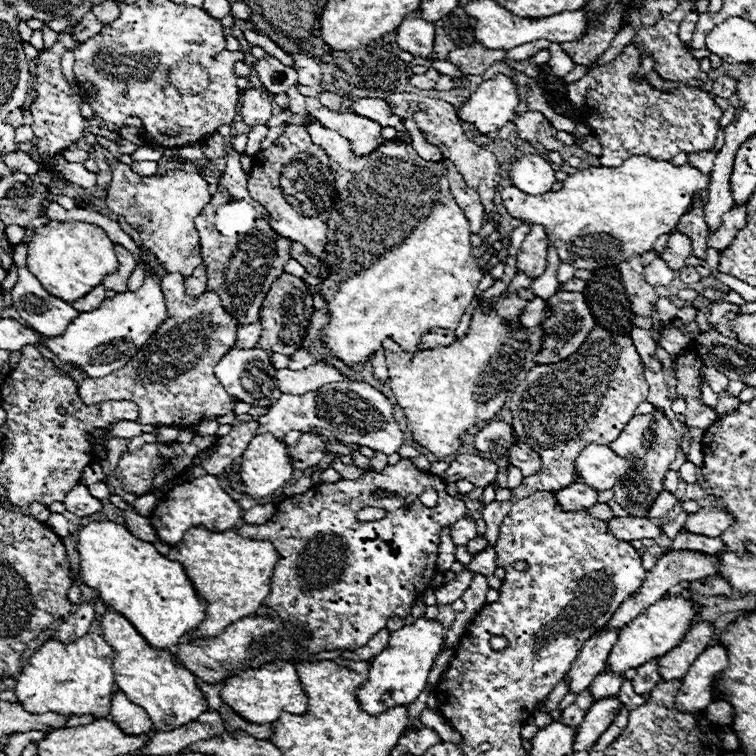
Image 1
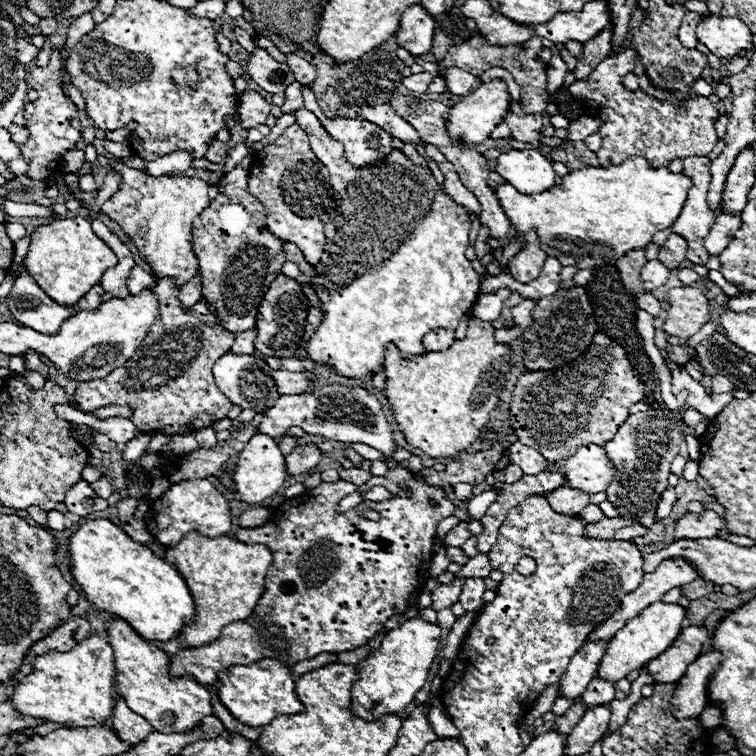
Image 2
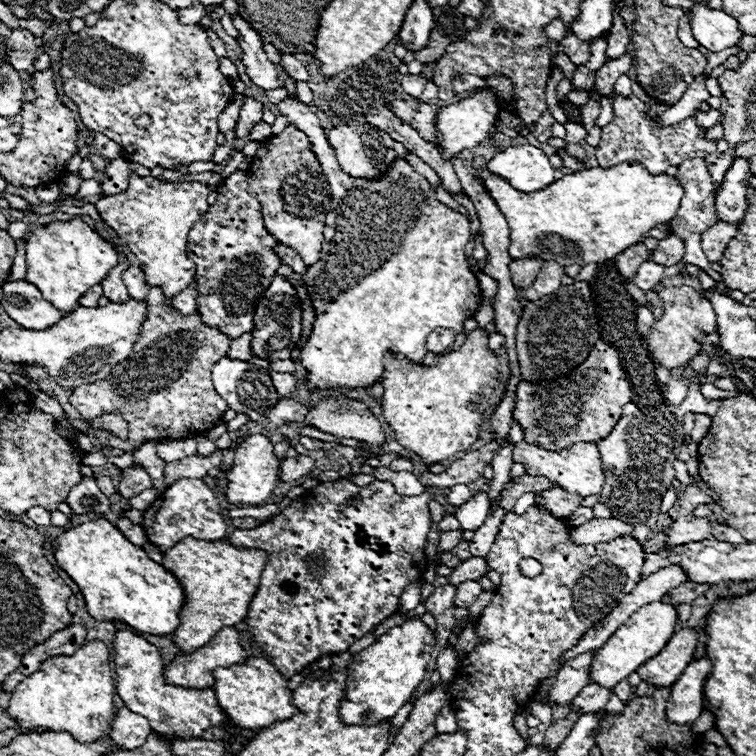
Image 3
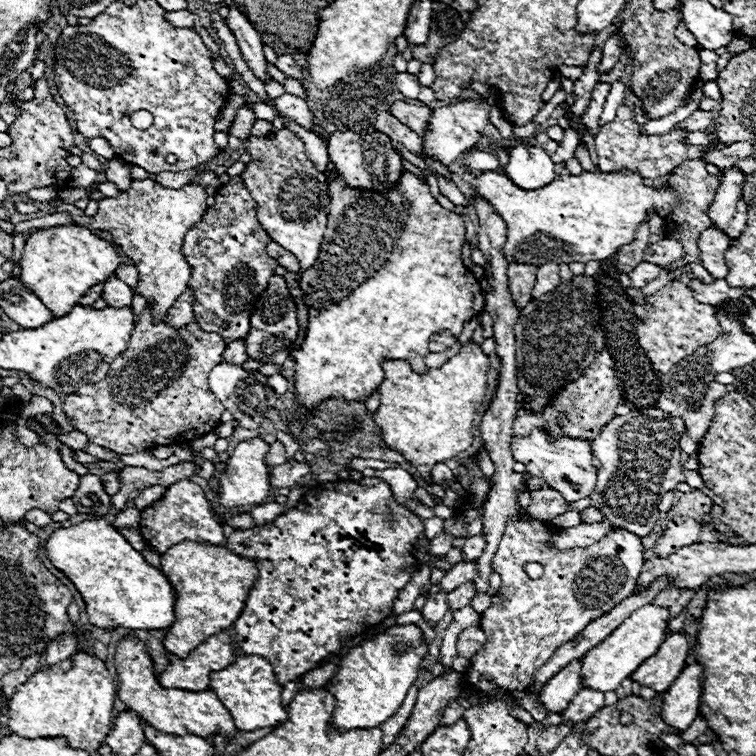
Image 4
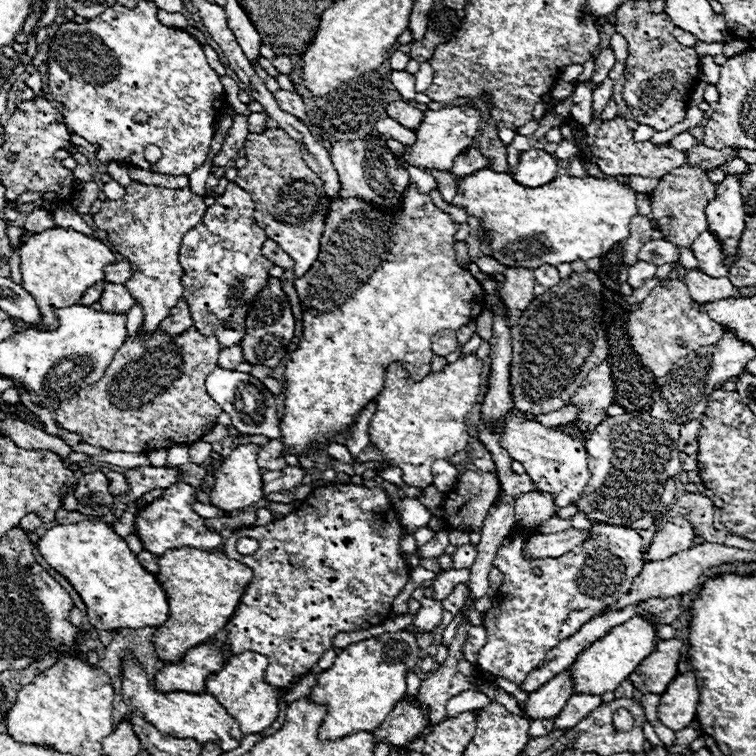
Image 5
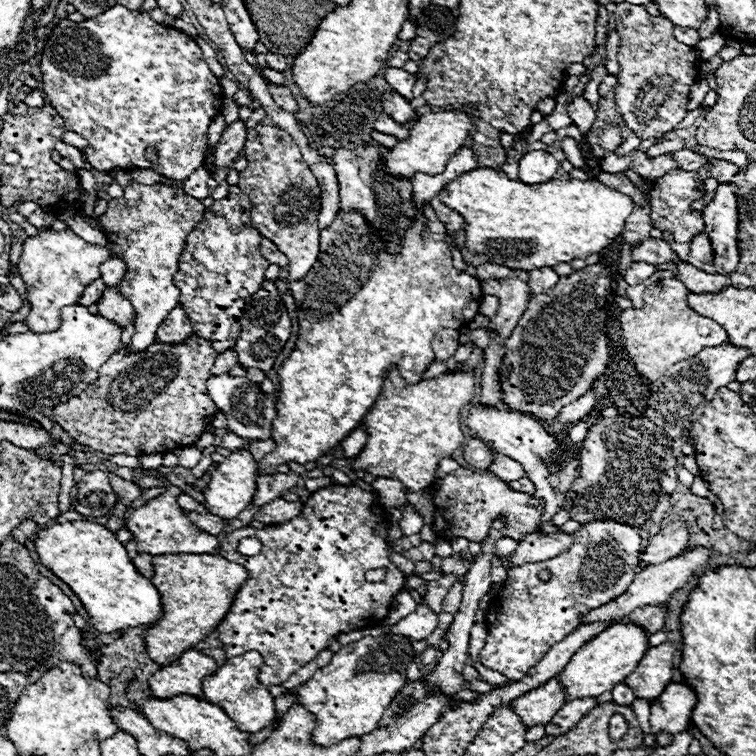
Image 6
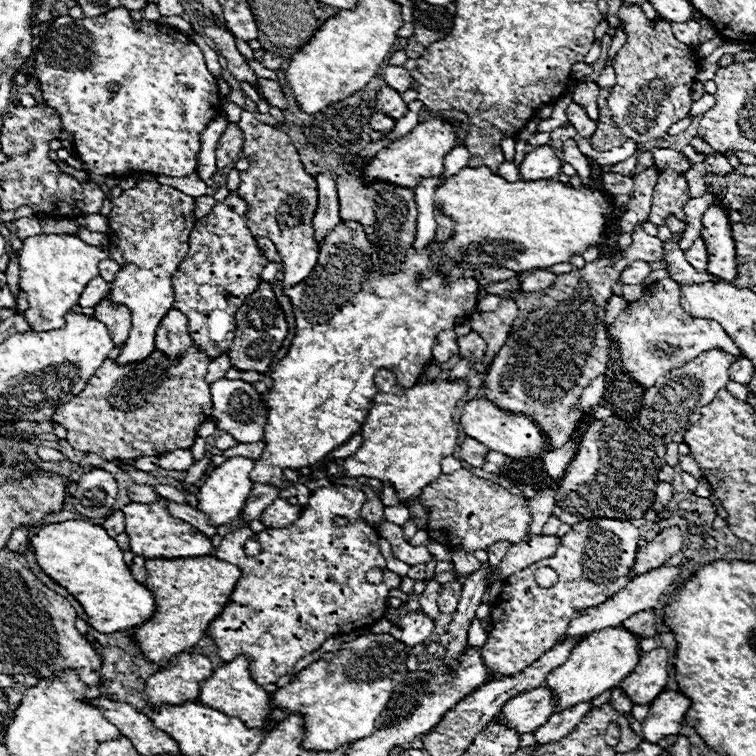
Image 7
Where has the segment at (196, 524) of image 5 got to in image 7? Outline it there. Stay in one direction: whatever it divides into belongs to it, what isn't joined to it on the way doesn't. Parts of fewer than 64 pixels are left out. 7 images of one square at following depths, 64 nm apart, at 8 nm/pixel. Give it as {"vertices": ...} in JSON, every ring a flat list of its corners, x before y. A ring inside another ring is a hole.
{"vertices":[[158,498,150,504,130,502,122,508,126,518,126,534,130,536,130,548,134,556,144,556,146,560,154,558,188,558,188,556,208,556,212,548,212,540,200,534,188,522,174,518,168,514,168,498]]}

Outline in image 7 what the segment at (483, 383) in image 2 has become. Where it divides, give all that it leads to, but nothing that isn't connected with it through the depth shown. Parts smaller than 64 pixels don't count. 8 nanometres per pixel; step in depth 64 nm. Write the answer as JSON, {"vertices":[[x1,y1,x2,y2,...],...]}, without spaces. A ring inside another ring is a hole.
{"vertices":[[384,368,376,372,376,388,378,388,378,394,374,396,372,408,360,430,364,442,354,456,344,460,344,466,342,466,346,470,344,476,366,476,366,478,376,478,380,482,390,482,394,484,398,498,406,502,414,496,420,496,424,486,428,486,432,480,436,480,442,474,440,472,442,458,450,456,454,448,458,446,458,428,454,422,454,410,466,396,468,382,466,380,454,380,454,382,432,380,432,382,416,384,412,388,404,388,398,384,396,374]]}

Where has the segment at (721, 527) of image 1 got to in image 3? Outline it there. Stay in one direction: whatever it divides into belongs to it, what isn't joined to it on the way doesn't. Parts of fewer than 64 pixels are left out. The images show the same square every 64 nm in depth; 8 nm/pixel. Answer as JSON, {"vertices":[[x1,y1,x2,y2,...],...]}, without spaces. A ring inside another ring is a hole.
{"vertices":[[682,516,672,522,670,534,668,534,668,546,676,544,688,544,696,540,704,540,712,534,712,524,708,518,696,518,696,516]]}

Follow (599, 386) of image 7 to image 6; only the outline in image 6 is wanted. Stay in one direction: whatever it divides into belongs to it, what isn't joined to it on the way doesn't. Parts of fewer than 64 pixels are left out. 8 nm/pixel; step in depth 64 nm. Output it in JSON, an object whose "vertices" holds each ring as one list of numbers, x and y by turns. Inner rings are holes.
{"vertices":[[588,390,580,400,574,400,572,404,564,406,564,408,560,410,560,414,556,416,556,420,562,422,562,424,574,424,576,420,584,418,584,416,594,408,594,404,596,404,596,398,594,398,592,390]]}

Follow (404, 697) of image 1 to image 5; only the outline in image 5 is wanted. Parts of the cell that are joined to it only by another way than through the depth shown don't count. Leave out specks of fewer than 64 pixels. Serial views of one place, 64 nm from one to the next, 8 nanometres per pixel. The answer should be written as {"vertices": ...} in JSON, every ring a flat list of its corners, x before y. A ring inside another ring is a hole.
{"vertices":[[408,630,384,632,344,648,334,664,322,672,318,686,310,692,312,700,328,704,320,738,342,738,352,732,370,732,372,728,378,728,392,708,404,698,406,676,416,668,418,654,420,648,416,644,416,636]]}

